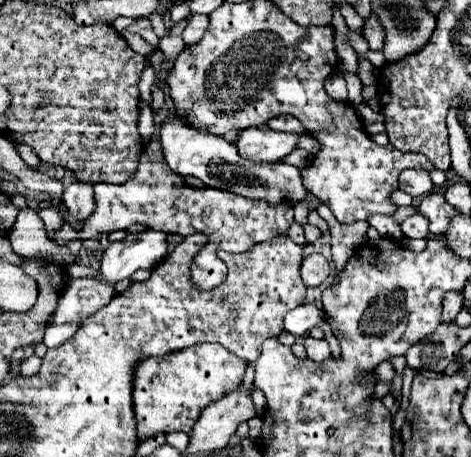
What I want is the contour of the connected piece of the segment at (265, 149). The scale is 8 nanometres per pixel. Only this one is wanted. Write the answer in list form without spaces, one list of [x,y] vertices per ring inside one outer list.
[[[269,125],[247,127],[235,141],[239,155],[255,163],[279,163],[299,143],[299,133],[275,131]]]

